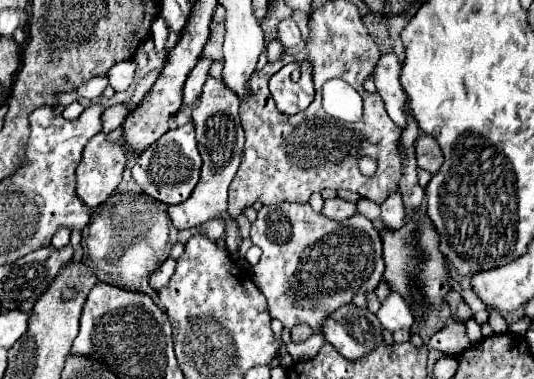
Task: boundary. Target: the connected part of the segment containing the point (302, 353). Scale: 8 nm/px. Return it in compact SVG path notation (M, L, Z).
M320 332L312 334L306 342L302 344L294 344L294 342L288 342L286 344L286 352L294 358L294 362L302 362L302 360L308 360L310 356L314 356L322 346L324 346L324 338Z

